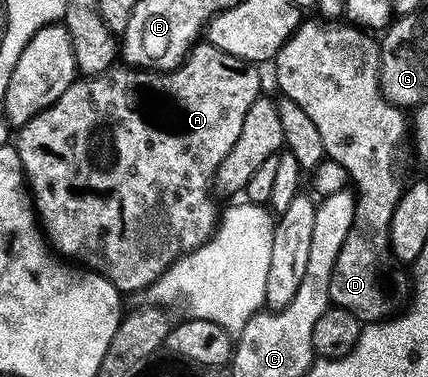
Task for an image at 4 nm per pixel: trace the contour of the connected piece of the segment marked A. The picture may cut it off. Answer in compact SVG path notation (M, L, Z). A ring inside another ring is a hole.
M202 42L195 47L194 51L187 56L183 64L174 72L144 72L141 70L131 70L126 66L115 66L109 72L100 74L99 76L88 76L75 80L74 85L68 90L68 94L64 94L64 98L60 98L60 102L56 102L56 106L52 106L48 110L44 110L44 114L36 114L36 118L32 118L32 122L28 122L16 136L16 147L20 154L20 162L22 168L26 171L28 187L32 193L32 199L36 205L36 211L40 217L41 227L44 229L44 235L52 245L53 251L59 257L66 258L69 252L78 252L74 256L73 263L81 266L83 269L97 272L99 276L103 276L108 282L112 282L112 286L116 286L119 292L129 294L129 292L142 292L147 290L157 282L161 276L171 268L175 262L182 256L195 252L200 246L204 246L209 242L210 237L214 235L215 228L218 227L220 219L220 208L214 205L216 201L215 193L212 191L214 175L220 170L220 166L228 158L228 154L232 154L232 146L236 146L236 138L240 138L240 130L244 128L244 118L248 118L248 110L252 110L252 106L263 95L262 92L262 76L257 67L253 64L246 64L240 58L232 58L232 54L224 54L224 50L216 50L209 42Z

